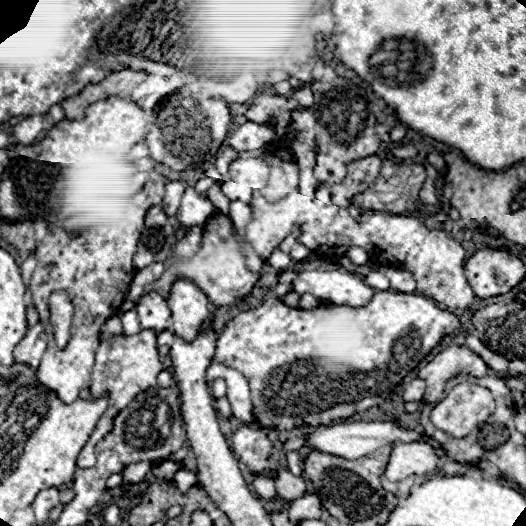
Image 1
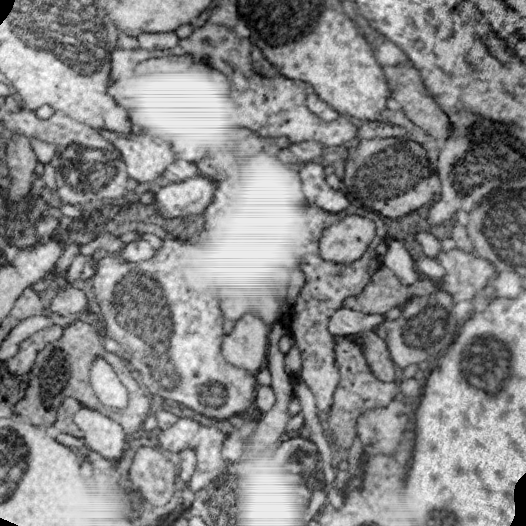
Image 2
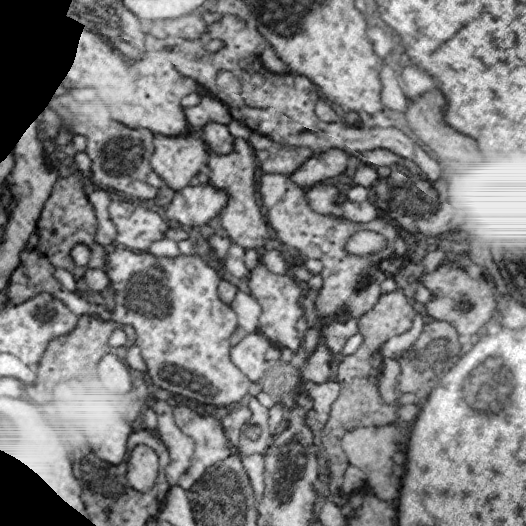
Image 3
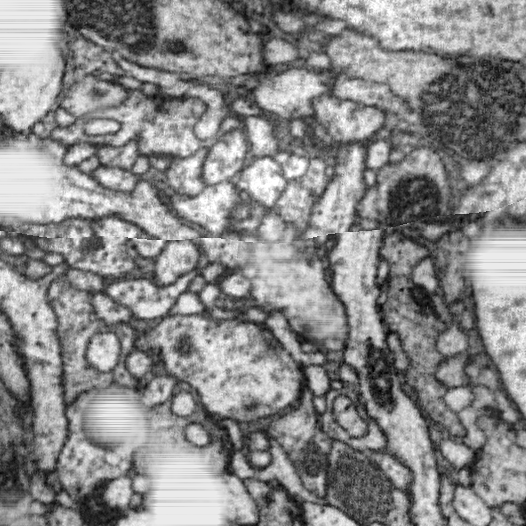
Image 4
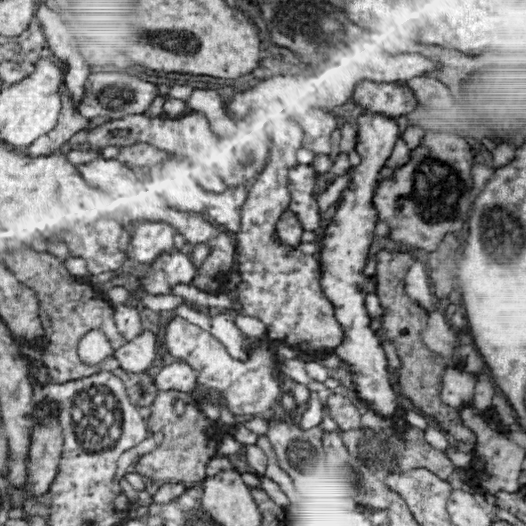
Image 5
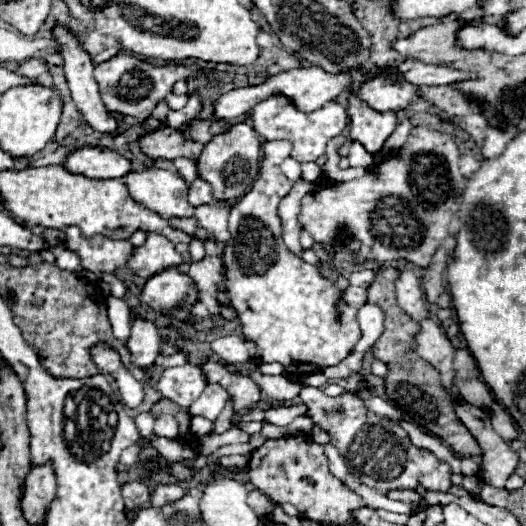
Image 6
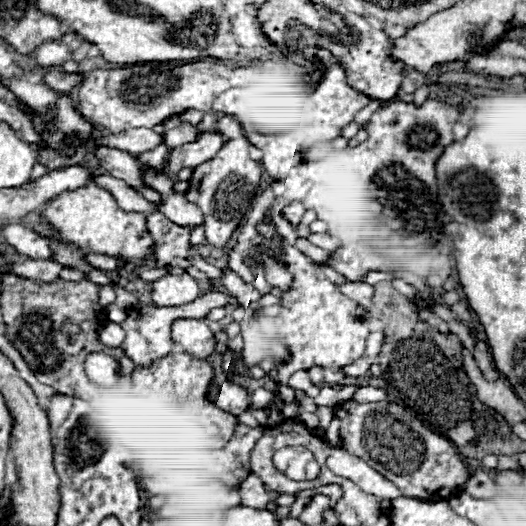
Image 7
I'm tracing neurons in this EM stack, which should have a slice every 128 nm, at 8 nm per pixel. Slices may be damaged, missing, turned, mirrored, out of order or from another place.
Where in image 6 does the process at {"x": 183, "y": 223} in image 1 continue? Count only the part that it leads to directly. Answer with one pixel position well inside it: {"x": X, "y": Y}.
{"x": 311, "y": 171}

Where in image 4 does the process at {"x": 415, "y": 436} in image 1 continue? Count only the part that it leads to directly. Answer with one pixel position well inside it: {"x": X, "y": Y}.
{"x": 196, "y": 434}

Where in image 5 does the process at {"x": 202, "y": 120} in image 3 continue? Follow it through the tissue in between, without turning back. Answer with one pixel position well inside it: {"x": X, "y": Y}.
{"x": 141, "y": 155}

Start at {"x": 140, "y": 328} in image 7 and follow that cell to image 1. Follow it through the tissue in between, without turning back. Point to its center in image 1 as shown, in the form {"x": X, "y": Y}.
{"x": 290, "y": 487}

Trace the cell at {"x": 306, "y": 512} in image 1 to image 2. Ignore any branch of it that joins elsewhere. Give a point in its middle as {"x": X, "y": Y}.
{"x": 29, "y": 351}

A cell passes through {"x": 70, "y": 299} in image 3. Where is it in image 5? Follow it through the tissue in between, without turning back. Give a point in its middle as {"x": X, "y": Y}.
{"x": 179, "y": 376}

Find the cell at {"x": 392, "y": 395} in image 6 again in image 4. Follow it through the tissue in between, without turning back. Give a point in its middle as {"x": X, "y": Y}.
{"x": 408, "y": 311}

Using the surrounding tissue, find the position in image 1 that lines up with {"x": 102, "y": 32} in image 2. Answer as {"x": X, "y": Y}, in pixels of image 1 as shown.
{"x": 20, "y": 382}

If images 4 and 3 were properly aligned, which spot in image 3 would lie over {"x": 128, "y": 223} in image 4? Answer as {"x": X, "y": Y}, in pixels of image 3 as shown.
{"x": 198, "y": 172}

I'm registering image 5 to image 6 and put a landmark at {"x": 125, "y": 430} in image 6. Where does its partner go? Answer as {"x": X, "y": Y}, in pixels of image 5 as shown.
{"x": 133, "y": 425}

